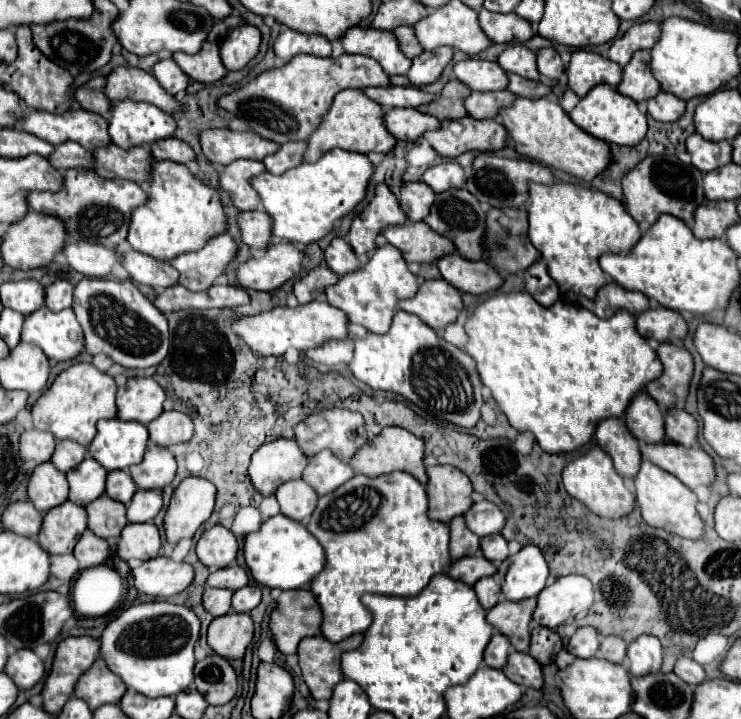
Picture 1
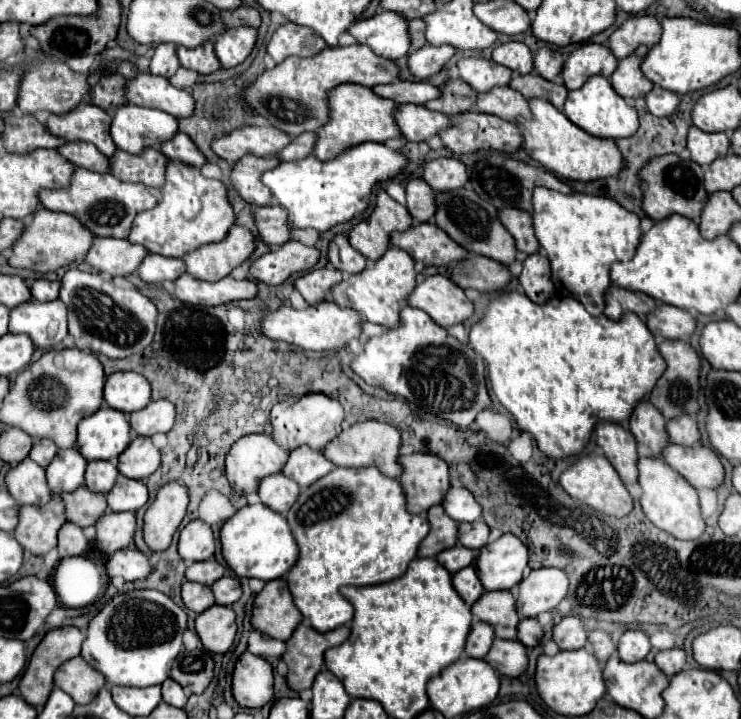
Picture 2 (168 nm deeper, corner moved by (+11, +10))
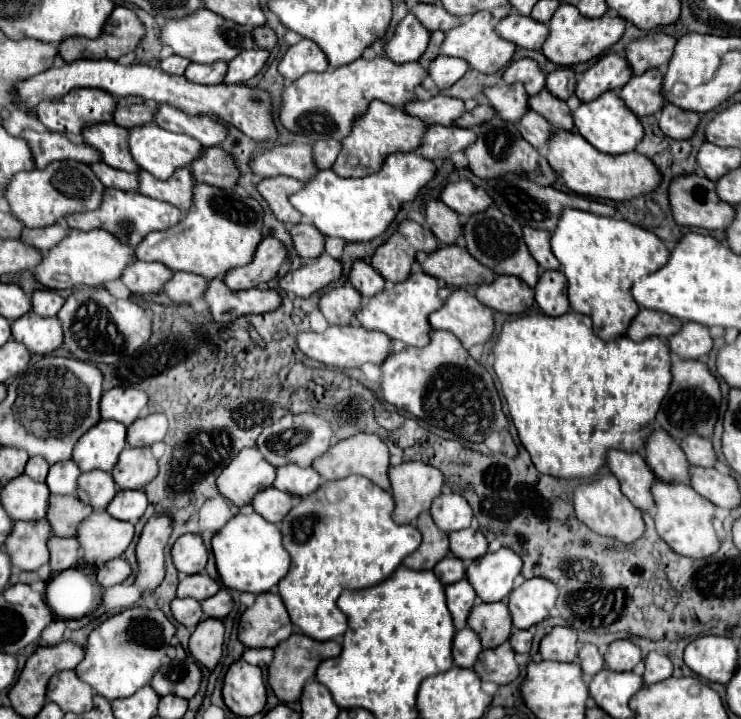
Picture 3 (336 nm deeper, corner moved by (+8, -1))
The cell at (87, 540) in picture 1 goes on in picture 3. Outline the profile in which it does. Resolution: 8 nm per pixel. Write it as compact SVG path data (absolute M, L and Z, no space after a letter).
M52 537L48 541L48 549L50 549L50 567L54 573L66 571L80 561L80 543L76 541L76 537L70 539Z

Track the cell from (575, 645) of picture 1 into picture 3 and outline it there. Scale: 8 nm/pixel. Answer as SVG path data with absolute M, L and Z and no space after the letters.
M554 627L552 633L548 633L542 643L540 643L540 653L544 659L552 659L552 661L559 662L576 662L580 665L578 661L578 633L572 629L572 627Z

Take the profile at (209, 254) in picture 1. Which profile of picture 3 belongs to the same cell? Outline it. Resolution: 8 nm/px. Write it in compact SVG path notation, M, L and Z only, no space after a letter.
M264 237L258 243L252 261L244 267L234 267L234 269L226 271L222 281L232 291L252 289L258 283L266 283L272 277L276 277L284 263L288 263L288 255L286 255L284 245L280 241L276 241L274 237Z

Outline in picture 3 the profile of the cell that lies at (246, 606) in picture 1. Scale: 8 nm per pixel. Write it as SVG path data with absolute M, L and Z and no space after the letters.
M220 589L214 597L208 597L202 601L202 611L206 617L214 617L214 619L224 619L234 607L232 595L228 589Z

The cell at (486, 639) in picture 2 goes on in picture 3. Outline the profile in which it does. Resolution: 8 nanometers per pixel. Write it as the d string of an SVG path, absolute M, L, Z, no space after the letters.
M470 627L460 629L456 633L452 653L454 653L454 663L458 667L474 667L474 663L478 661L478 655L482 653L480 637L476 637L476 633Z

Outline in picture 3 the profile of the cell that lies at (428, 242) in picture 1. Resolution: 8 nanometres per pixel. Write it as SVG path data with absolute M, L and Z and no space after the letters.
M438 245L432 253L416 253L422 271L444 281L446 285L478 285L494 279L494 271L472 259L460 245Z

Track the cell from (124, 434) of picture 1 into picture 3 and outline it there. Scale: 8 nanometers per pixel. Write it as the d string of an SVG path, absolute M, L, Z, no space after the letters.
M100 421L96 423L96 427L88 429L76 443L74 447L74 455L72 459L76 461L76 465L82 471L94 471L94 469L102 469L102 471L112 471L120 451L126 447L126 427L118 421Z

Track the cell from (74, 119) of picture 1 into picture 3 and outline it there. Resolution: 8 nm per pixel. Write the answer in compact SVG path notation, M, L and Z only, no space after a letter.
M96 123L84 127L82 141L100 151L100 157L106 165L126 173L136 173L138 165L134 163L132 155L128 155L126 135L128 129L122 129L116 123Z

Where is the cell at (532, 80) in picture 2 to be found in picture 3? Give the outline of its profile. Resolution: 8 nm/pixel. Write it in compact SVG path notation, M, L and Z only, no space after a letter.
M542 89L538 95L528 97L528 105L530 105L532 111L542 115L552 127L558 127L558 129L564 129L564 131L574 129L566 101L554 97L550 91Z

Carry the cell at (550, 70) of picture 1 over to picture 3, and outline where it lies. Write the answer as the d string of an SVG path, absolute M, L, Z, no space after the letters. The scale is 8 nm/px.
M560 67L546 75L546 89L560 99L568 99L570 95L574 95L574 87L576 87L576 75L568 67Z

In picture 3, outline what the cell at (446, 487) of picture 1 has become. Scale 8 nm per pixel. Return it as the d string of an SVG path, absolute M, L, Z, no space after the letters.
M406 461L388 471L396 509L392 517L400 525L414 525L422 511L428 511L432 501L442 493L444 475L422 461Z

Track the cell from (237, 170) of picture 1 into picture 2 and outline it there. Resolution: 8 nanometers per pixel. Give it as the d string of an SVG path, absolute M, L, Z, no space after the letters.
M245 156L241 158L231 174L233 186L239 190L241 198L255 206L271 206L273 196L269 188L261 184L261 176L267 170L273 170L277 166L277 158L259 158L259 156Z

